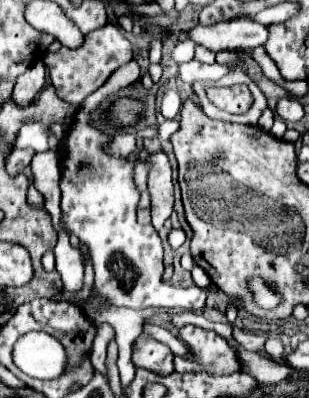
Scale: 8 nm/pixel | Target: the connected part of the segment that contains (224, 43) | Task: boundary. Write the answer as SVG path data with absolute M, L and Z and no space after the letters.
M250 18L234 20L234 22L220 22L220 24L212 24L212 26L196 24L186 34L192 42L196 42L198 46L204 46L212 52L220 52L220 50L250 52L250 50L262 46L268 38L266 26L256 20L250 20Z

